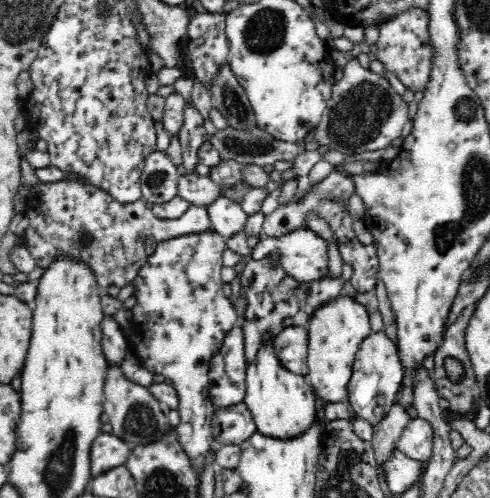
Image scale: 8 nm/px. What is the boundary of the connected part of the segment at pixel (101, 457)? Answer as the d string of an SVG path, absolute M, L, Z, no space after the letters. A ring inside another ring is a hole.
M100 433L92 443L90 460L92 474L95 477L98 473L108 469L124 465L131 453L131 445L114 433Z

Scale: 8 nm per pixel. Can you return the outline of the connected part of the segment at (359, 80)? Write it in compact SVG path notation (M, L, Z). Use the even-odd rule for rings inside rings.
M353 59L343 69L342 78L332 86L322 118L314 128L314 141L346 155L379 151L402 136L407 121L408 104L404 98L384 76L362 67L357 59Z

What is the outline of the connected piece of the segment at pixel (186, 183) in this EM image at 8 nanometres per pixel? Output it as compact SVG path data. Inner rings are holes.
M186 171L177 178L177 194L190 204L207 205L219 194L216 182L208 176Z

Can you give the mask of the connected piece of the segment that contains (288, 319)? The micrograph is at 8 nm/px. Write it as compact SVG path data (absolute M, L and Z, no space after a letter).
M270 253L260 262L250 260L242 265L242 276L240 284L242 293L247 297L247 307L244 314L244 321L241 322L244 329L244 350L246 351L247 362L250 362L260 348L262 333L274 333L277 335L288 326L307 326L310 318L318 308L338 298L344 287L344 280L332 278L320 280L314 283L298 283L295 279L288 278L288 275L278 265L276 254Z

